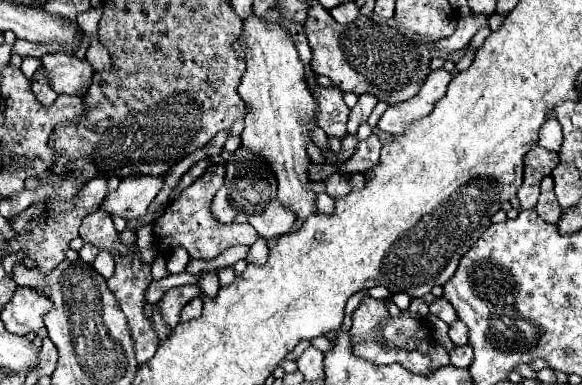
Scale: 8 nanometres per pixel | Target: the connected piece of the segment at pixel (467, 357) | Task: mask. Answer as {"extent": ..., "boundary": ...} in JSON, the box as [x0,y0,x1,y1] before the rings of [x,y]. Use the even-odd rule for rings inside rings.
{"extent":[449,345,473,367],"boundary":[[[463,345],[463,347],[453,347],[453,351],[449,353],[451,357],[451,365],[455,367],[469,367],[473,361],[473,349],[471,345]]]}

